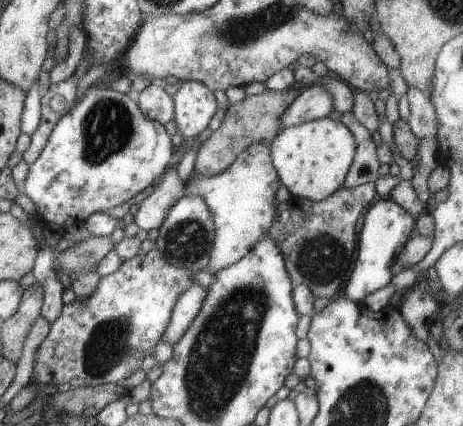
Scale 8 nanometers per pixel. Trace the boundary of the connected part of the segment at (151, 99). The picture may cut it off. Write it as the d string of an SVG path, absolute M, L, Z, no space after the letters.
M161 82L147 85L134 98L147 119L157 121L163 126L174 119L172 97L164 91Z

